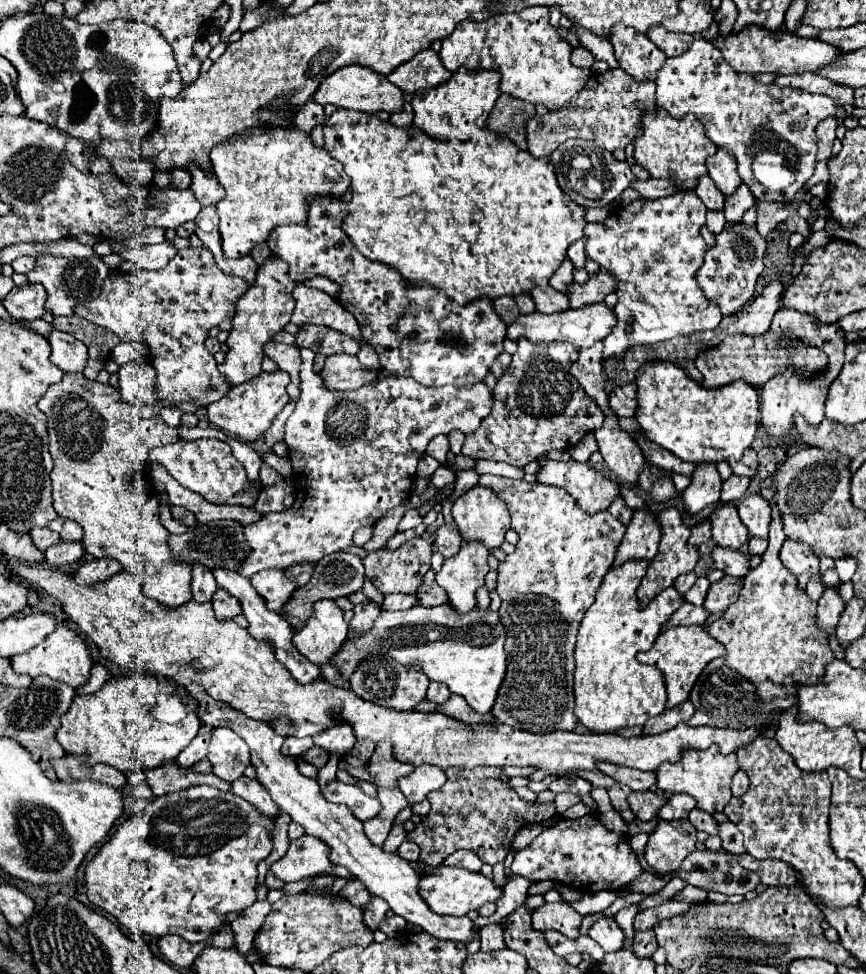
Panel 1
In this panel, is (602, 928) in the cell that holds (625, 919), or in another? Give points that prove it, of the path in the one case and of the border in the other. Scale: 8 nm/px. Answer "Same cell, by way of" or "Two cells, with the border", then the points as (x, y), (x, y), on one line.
Two cells, with the border (615, 921), (619, 924), (619, 927), (623, 930), (624, 933), (623, 948)

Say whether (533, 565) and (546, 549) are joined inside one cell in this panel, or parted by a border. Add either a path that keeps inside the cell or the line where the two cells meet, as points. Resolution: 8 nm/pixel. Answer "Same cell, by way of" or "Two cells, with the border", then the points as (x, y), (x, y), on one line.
Same cell, by way of (541, 559)

